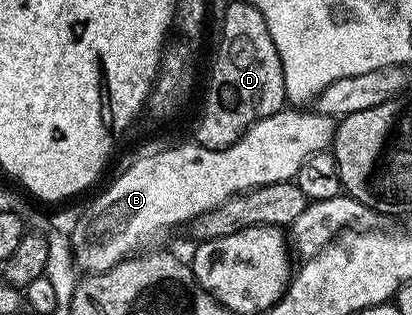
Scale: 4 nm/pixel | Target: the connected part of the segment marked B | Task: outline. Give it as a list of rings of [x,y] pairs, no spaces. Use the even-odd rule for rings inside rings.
[[[284,110],[273,114],[269,118],[261,118],[256,122],[249,131],[241,138],[237,138],[237,142],[233,142],[227,148],[202,148],[201,145],[194,142],[187,142],[187,144],[175,144],[172,148],[163,148],[160,152],[147,152],[144,156],[139,156],[83,213],[79,216],[79,221],[75,224],[75,229],[70,229],[69,235],[72,246],[72,254],[75,257],[75,265],[78,271],[83,274],[94,274],[96,272],[104,272],[109,270],[113,266],[117,266],[123,260],[128,260],[131,256],[138,256],[146,253],[148,250],[154,249],[171,231],[174,230],[178,224],[184,224],[184,226],[190,225],[201,214],[206,212],[212,212],[214,208],[220,208],[227,200],[233,196],[242,196],[245,192],[252,192],[255,188],[261,188],[263,186],[269,186],[270,184],[276,184],[277,182],[285,182],[286,180],[294,181],[297,170],[301,170],[301,162],[305,162],[305,158],[309,158],[313,154],[318,152],[326,152],[330,149],[331,141],[335,138],[335,125],[337,123],[336,117],[322,116],[321,113],[308,110]]]

